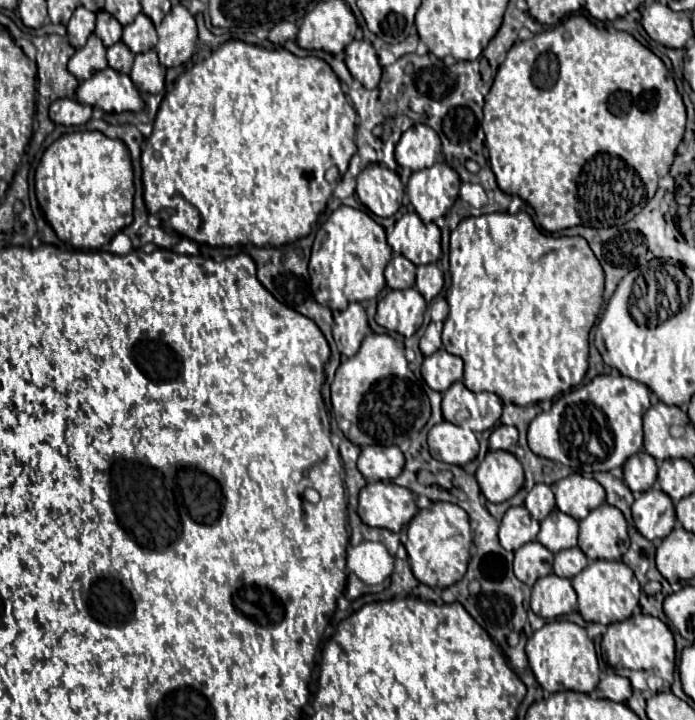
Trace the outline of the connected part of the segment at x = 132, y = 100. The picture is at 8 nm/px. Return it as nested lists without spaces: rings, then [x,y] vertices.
[[[111,67],[97,71],[97,75],[79,83],[77,101],[87,103],[95,109],[103,109],[105,113],[137,113],[145,107],[129,75],[119,73]]]

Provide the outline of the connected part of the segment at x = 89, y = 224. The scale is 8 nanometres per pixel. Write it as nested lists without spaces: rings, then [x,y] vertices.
[[[79,131],[59,137],[41,157],[35,169],[35,193],[45,217],[57,237],[79,251],[99,251],[109,245],[115,233],[133,223],[133,169],[127,147],[99,131]]]

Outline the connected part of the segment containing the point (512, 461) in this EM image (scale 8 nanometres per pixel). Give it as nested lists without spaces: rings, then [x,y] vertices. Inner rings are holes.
[[[489,451],[477,467],[475,479],[491,503],[511,499],[523,487],[523,467],[509,451]]]

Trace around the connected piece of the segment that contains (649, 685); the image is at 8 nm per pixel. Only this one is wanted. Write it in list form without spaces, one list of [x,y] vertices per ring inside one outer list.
[[[635,613],[621,623],[607,627],[603,635],[601,649],[607,657],[607,663],[623,677],[627,677],[633,690],[655,694],[669,689],[675,673],[675,641],[665,623],[651,615]]]

